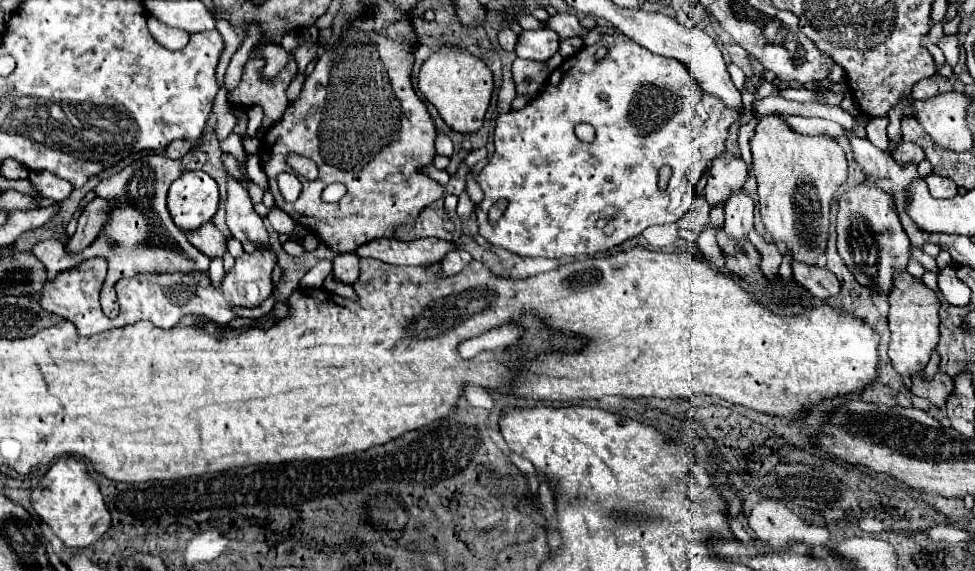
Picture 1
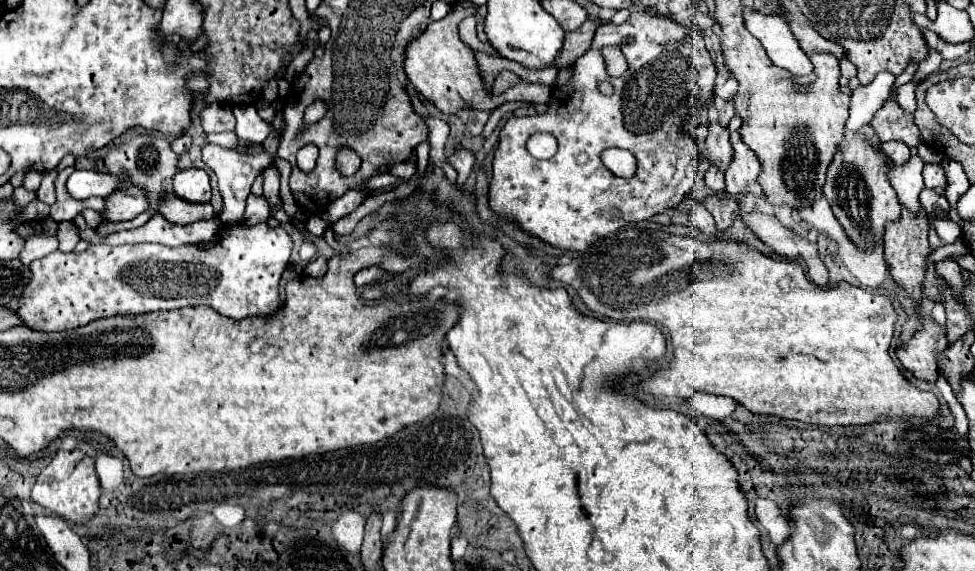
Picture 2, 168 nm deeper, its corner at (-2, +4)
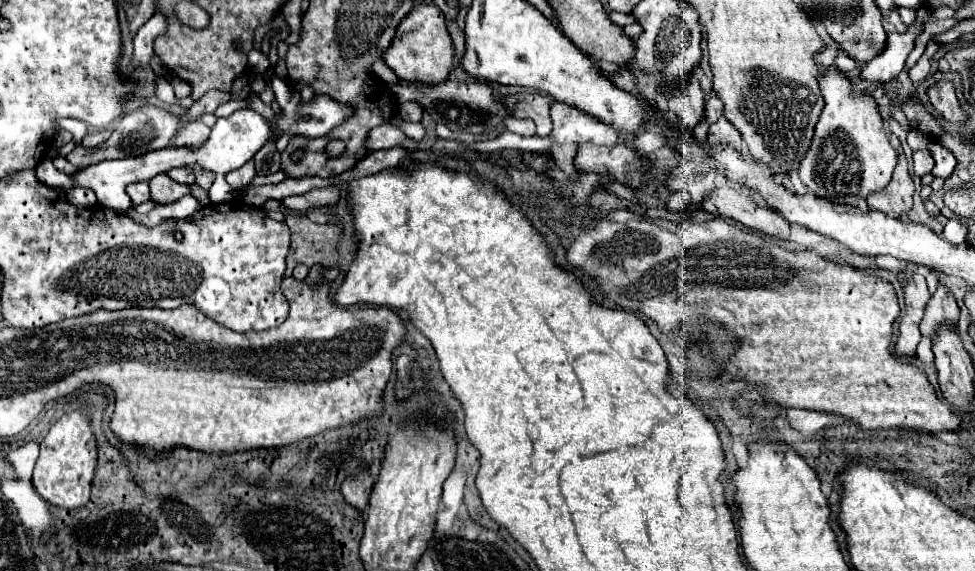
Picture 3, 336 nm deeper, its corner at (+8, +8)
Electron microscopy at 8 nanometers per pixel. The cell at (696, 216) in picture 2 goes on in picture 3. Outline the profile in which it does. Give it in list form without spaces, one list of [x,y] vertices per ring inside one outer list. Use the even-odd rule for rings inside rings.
[[[674,191],[674,195],[668,201],[668,209],[684,213],[690,209],[690,193],[688,191]]]

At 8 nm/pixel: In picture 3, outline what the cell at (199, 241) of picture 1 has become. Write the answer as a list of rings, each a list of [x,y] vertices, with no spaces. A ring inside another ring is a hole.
[[[166,173],[150,179],[150,201],[156,205],[170,205],[184,195],[190,195],[190,187],[172,181]]]

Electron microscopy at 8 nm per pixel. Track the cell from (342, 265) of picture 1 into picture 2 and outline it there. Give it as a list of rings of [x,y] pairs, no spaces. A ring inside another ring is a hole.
[[[312,215],[306,222],[305,227],[312,235],[323,237],[325,230],[330,227],[330,225],[320,217]]]

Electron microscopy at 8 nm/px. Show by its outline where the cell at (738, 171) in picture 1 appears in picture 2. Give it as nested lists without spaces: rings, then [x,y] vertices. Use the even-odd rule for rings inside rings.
[[[708,121],[708,137],[704,141],[708,149],[708,159],[714,163],[720,163],[724,167],[728,163],[728,157],[732,157],[732,147],[728,141],[728,129],[720,121]]]

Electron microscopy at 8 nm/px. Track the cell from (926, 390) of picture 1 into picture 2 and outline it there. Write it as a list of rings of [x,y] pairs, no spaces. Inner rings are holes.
[[[926,317],[920,329],[916,329],[916,333],[896,349],[896,357],[914,377],[936,381],[936,355],[942,353],[946,345],[946,331],[932,317]]]

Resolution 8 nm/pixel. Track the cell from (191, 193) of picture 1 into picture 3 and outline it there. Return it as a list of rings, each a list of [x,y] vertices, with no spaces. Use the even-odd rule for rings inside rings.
[[[178,167],[178,169],[170,169],[168,177],[174,181],[180,181],[184,185],[194,185],[194,171],[190,167]]]

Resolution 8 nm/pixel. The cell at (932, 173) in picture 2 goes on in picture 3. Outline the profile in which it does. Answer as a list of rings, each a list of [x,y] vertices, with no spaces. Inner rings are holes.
[[[922,149],[922,151],[916,151],[916,153],[914,153],[914,165],[912,165],[914,175],[924,177],[926,173],[932,171],[932,167],[934,167],[934,159],[932,159],[932,155],[928,153],[928,149]]]

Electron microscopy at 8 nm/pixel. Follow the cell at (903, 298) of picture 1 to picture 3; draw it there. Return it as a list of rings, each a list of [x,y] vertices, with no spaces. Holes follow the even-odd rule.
[[[894,133],[890,135],[890,145],[894,145],[894,149],[900,153],[898,165],[892,173],[892,181],[882,193],[872,193],[866,199],[866,203],[868,203],[868,209],[878,209],[882,213],[890,213],[892,217],[908,217],[914,201],[912,199],[914,183],[908,171],[908,161],[904,159],[904,153],[900,147],[900,139]]]

